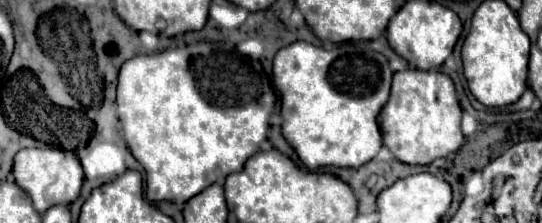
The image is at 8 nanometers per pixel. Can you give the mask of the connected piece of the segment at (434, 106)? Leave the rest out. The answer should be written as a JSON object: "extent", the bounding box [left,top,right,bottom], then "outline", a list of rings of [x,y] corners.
{"extent":[378,69,464,165],"outline":[[[406,69],[394,73],[392,93],[378,115],[384,145],[396,159],[410,165],[428,165],[460,149],[464,135],[460,131],[462,109],[458,105],[452,79],[436,69]]]}

